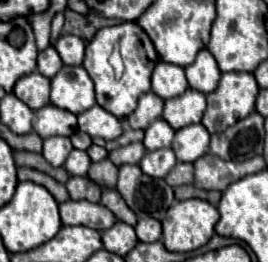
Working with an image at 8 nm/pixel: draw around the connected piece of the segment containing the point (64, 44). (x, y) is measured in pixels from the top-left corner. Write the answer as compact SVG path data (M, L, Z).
M64 34L56 40L56 50L62 58L64 64L68 66L78 66L82 64L82 58L84 58L84 40L80 36L74 36L74 34Z

